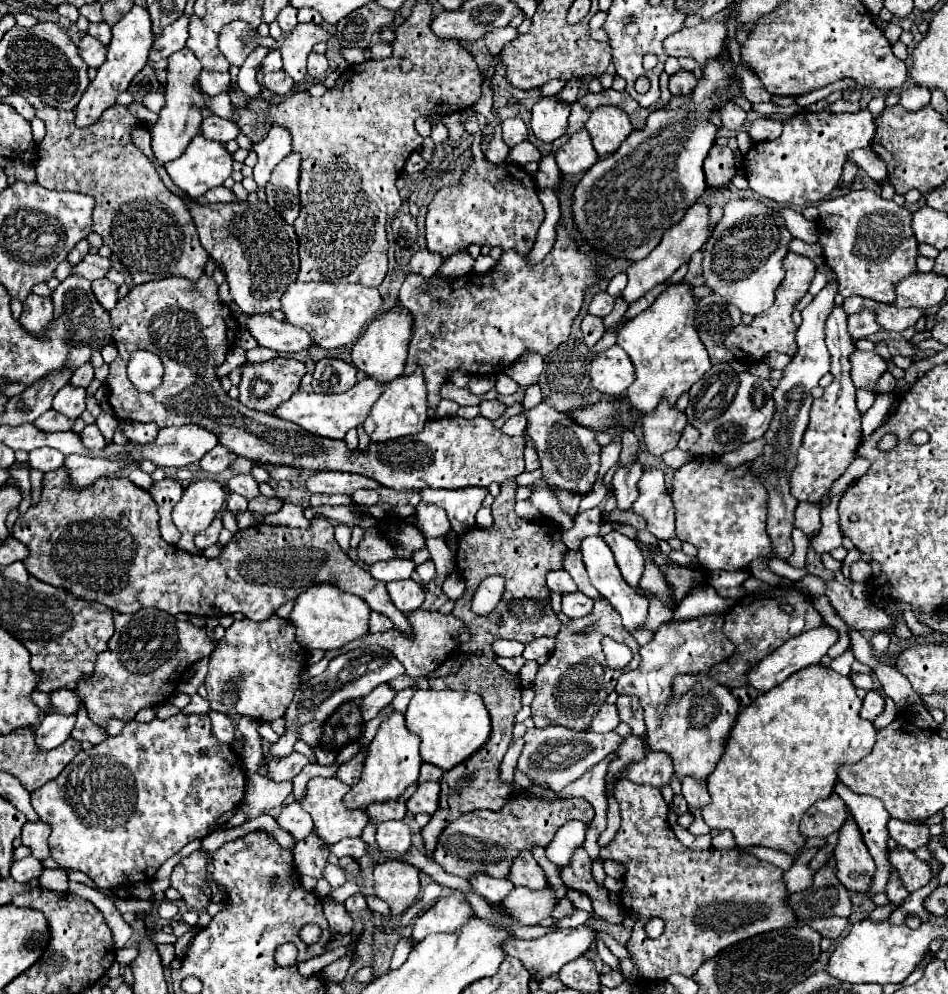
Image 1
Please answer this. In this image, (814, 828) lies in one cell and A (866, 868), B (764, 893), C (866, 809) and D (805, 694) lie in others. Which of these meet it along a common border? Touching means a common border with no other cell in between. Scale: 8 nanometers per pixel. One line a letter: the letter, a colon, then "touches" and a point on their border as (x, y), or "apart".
A: touches (844, 822)
B: apart
C: touches (843, 802)
D: touches (805, 812)

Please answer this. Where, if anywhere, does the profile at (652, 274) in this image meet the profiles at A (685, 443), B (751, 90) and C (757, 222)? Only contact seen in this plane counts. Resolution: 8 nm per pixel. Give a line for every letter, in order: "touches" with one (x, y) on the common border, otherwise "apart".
A: apart
B: touches (669, 228)
C: touches (706, 242)

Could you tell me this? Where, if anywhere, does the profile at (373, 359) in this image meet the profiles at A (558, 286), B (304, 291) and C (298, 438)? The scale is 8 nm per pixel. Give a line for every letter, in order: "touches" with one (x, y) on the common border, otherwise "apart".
A: touches (411, 338)
B: touches (364, 329)
C: apart

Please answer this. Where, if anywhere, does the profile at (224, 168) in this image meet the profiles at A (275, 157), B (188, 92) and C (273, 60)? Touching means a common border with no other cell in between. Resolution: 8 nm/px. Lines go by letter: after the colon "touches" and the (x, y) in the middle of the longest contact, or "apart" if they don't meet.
A: apart
B: touches (182, 152)
C: apart

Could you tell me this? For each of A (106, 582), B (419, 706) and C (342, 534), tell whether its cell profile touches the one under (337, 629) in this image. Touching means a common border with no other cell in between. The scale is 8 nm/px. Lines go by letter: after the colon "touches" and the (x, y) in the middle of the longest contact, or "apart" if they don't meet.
A: touches (339, 588)
B: apart
C: apart

